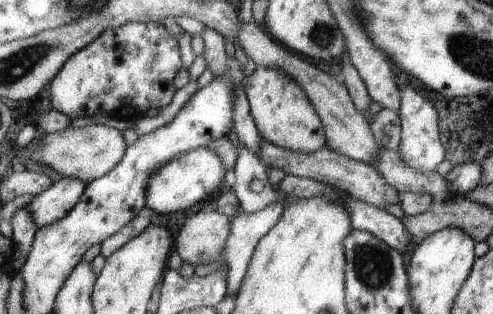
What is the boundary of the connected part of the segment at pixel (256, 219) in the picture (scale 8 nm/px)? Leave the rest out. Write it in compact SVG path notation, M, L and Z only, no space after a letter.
M276 202L255 214L238 212L238 216L232 219L232 233L229 236L224 256L222 256L222 262L228 268L227 295L234 298L237 296L258 240L276 226L282 212L283 204Z

